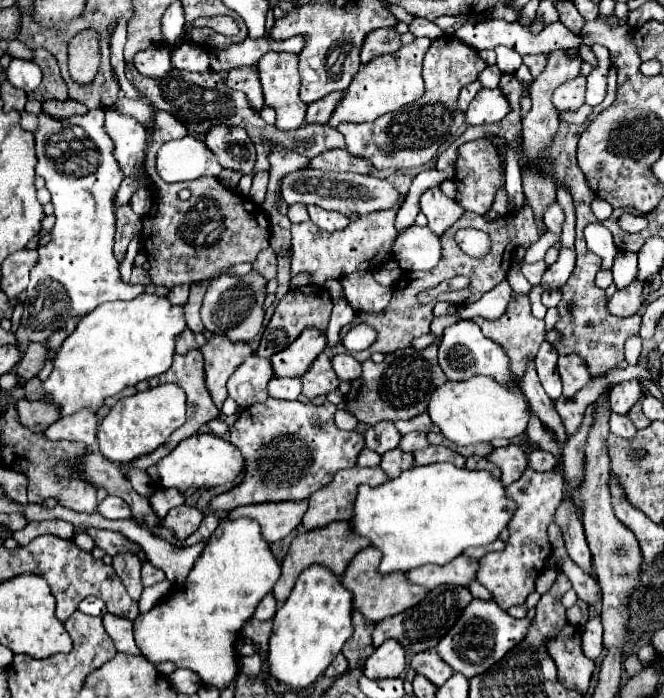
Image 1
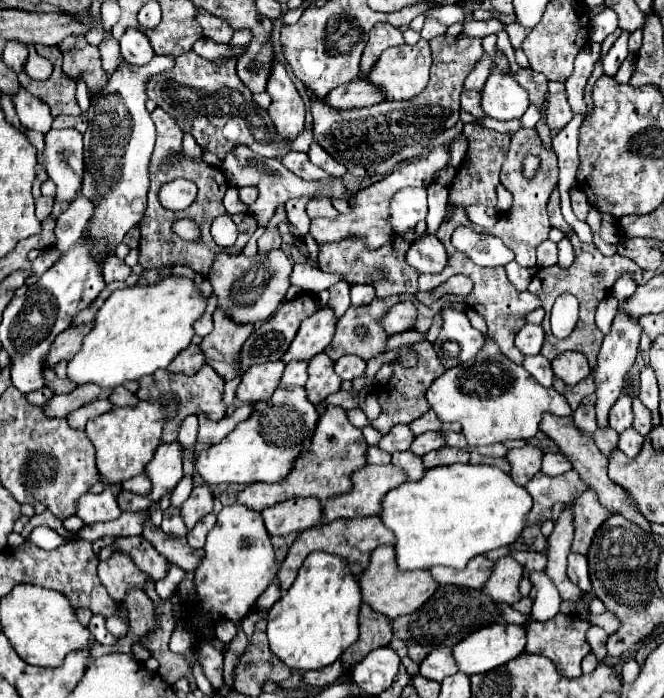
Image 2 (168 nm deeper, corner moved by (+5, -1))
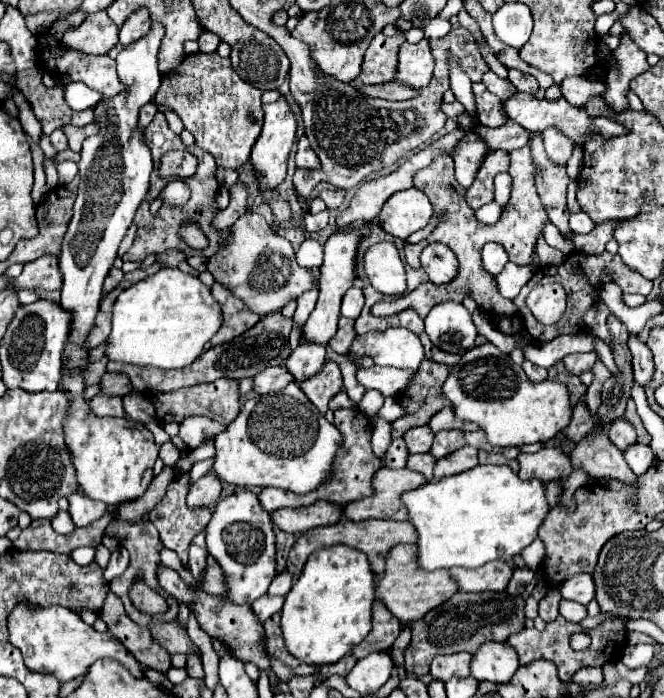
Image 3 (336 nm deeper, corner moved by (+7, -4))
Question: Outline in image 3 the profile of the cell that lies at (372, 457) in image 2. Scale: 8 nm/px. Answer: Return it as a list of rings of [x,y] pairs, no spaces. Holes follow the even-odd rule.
[[[396,438],[396,440],[392,442],[392,446],[388,448],[388,452],[386,452],[384,466],[388,466],[388,468],[402,468],[402,466],[406,466],[408,456],[410,456],[410,452],[408,452],[408,448],[406,448],[404,438]]]

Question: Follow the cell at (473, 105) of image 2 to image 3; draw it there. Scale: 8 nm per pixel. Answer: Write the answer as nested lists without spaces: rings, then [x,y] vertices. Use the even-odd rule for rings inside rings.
[[[476,82],[472,86],[474,96],[476,96],[476,106],[478,106],[478,118],[484,126],[490,128],[498,128],[502,124],[508,122],[506,114],[502,114],[502,100],[498,96],[494,96],[492,92],[486,90],[486,86],[482,82]]]

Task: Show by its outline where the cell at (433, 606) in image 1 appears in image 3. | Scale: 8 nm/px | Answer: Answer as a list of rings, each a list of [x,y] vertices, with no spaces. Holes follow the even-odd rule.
[[[458,592],[442,606],[430,610],[422,620],[412,622],[412,642],[404,650],[406,670],[418,678],[428,674],[430,662],[438,654],[470,652],[474,654],[484,642],[506,642],[510,634],[524,628],[524,598],[510,596],[508,592]]]

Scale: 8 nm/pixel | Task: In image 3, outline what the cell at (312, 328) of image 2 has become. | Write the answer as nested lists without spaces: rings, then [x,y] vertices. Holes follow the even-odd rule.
[[[370,222],[366,224],[356,224],[356,226],[344,226],[338,232],[334,232],[328,242],[324,244],[324,264],[320,268],[320,296],[316,302],[314,312],[310,314],[306,328],[304,328],[304,338],[316,344],[328,344],[328,340],[336,334],[336,324],[340,316],[340,302],[342,296],[348,288],[352,288],[354,278],[356,278],[356,254],[358,246],[364,238],[370,236]]]

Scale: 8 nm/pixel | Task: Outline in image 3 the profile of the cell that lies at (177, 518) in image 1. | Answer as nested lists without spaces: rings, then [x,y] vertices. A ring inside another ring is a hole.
[[[210,472],[210,474],[202,476],[200,480],[196,480],[196,482],[190,486],[190,492],[188,492],[188,506],[190,506],[190,508],[212,506],[212,504],[218,502],[220,492],[222,492],[220,480],[218,480],[216,474]]]

